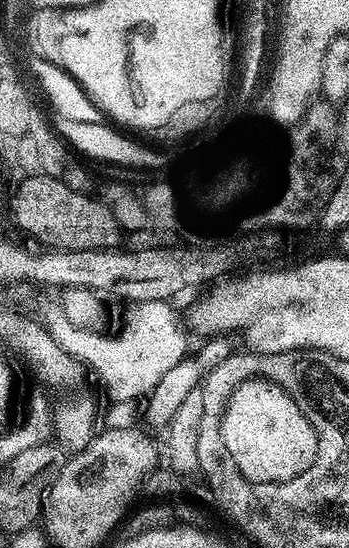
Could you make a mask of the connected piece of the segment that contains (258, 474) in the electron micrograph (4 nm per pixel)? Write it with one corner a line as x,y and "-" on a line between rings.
263,379
243,381
228,398
220,434
238,471
254,483
282,483
302,475
316,454
316,432
298,403
280,385

